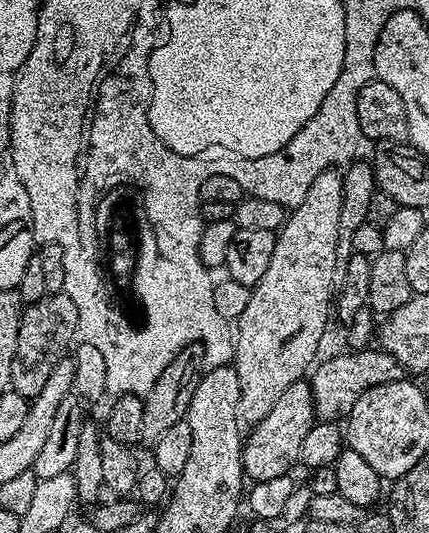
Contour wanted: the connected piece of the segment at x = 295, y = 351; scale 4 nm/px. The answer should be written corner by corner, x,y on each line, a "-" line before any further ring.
332,167
317,175
298,207
286,214
283,228
278,230
275,238
273,260
269,262
265,275
261,275
252,288
245,311
241,311
234,330
233,364
241,387
239,419
244,426
254,427
258,421
265,419
265,415
273,411
273,403
277,403
277,399
281,399
281,395
285,395
293,383
304,380
316,360
315,352
327,329
327,316
333,313
333,267
337,263
342,202
343,173

